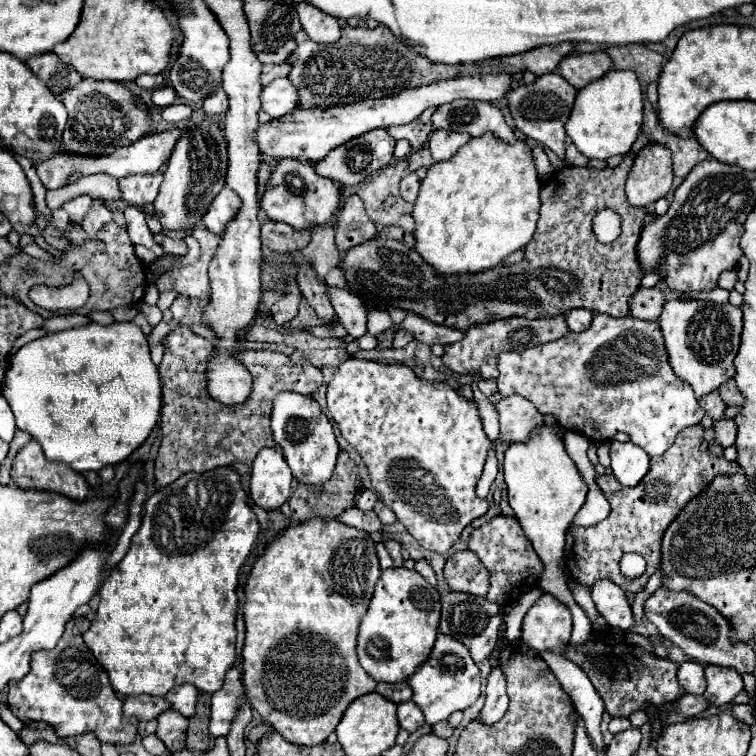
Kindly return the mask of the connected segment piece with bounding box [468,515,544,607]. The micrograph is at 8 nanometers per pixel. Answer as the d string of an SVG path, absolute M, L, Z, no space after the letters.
M498 515L492 521L484 523L482 527L474 529L468 539L468 551L472 551L482 565L490 573L490 589L488 601L496 601L496 605L504 607L510 601L510 593L526 593L538 585L540 575L544 573L544 563L540 561L538 553L534 551L532 543L524 537L522 527L514 517Z

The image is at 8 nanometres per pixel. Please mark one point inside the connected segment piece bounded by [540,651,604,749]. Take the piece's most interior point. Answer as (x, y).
(575, 682)

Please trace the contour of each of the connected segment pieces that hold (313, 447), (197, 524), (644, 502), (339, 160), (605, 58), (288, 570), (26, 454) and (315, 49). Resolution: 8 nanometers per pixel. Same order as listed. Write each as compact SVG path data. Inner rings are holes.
M288 391L280 393L274 399L272 433L298 483L322 485L324 481L330 481L340 447L336 443L336 435L330 419L320 411L318 403L312 397L304 397Z
M216 467L214 471L206 471L206 473L186 473L184 477L176 479L172 485L168 485L164 489L158 489L146 501L140 529L132 537L132 543L130 543L130 549L128 549L126 557L104 579L104 583L98 591L100 593L100 607L98 607L96 619L92 621L90 629L84 633L84 643L90 647L90 651L100 661L100 665L106 669L112 687L120 695L124 695L124 697L140 695L140 693L166 695L172 687L184 685L184 683L190 683L198 691L206 691L206 693L214 693L214 691L220 689L224 673L236 661L236 653L234 653L234 641L236 641L236 627L234 627L234 621L236 621L236 585L238 585L236 575L240 575L240 567L244 565L244 561L252 553L252 547L254 547L254 543L258 539L258 533L260 533L258 519L252 513L252 509L248 507L246 499L248 497L246 497L246 491L242 487L240 475L236 471L232 471L230 467Z
M684 427L678 435L672 447L650 459L650 471L644 475L644 481L640 485L628 489L616 481L614 475L602 475L596 477L596 483L604 491L608 503L610 503L610 515L592 527L570 527L568 529L568 545L564 551L564 561L568 567L568 575L582 583L592 587L598 579L612 579L626 595L634 595L642 591L646 581L652 577L660 563L660 543L662 535L668 529L668 525L678 517L678 513L684 509L684 505L696 497L696 493L702 493L704 487L710 485L712 477L724 475L730 477L736 471L740 471L736 461L726 461L724 457L714 457L708 451L702 451L702 427ZM622 553L638 553L646 559L646 571L640 577L626 579L620 575L618 559Z
M374 129L372 133L364 133L360 137L354 137L352 141L346 141L344 145L340 145L340 149L332 149L332 153L324 157L324 161L316 161L312 163L312 167L322 177L328 177L340 185L358 185L366 177L370 177L372 173L376 173L378 169L390 163L394 153L394 143L396 141L384 129Z
M606 51L568 55L558 65L558 73L576 89L582 89L588 83L604 77L610 69L612 69L612 59Z
M312 519L300 525L294 525L290 529L284 529L280 533L280 537L276 541L272 541L266 551L258 557L258 561L254 563L244 593L246 593L246 603L244 603L244 621L246 621L246 641L244 641L244 649L242 649L242 657L244 657L244 687L246 687L246 695L250 699L252 709L258 711L258 715L270 723L286 741L294 743L294 745L304 745L304 747L312 747L312 745L320 745L326 741L326 737L336 729L338 721L342 719L342 713L346 711L346 707L358 699L360 695L372 693L376 687L376 681L372 677L368 677L368 673L360 667L358 657L356 657L356 639L358 639L358 629L362 623L362 617L368 611L370 605L370 597L374 591L374 585L380 577L380 565L378 565L378 557L376 557L376 549L374 549L374 541L368 533L358 531L354 527L342 525L334 519Z
M36 441L24 445L14 457L12 481L24 489L54 491L74 501L84 501L88 495L86 479L64 463L48 461Z
M344 27L336 43L314 43L304 31L296 33L296 51L286 59L290 65L288 79L300 91L300 109L348 105L348 101L380 99L396 89L420 87L436 83L442 77L442 67L416 55L408 45L396 39L386 27Z

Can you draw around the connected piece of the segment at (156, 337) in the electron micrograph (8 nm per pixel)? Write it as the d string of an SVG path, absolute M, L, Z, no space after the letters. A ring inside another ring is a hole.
M174 319L174 321L170 321L170 323L164 323L164 321L160 321L154 329L152 329L152 333L146 337L148 339L148 343L150 345L156 345L156 343L160 343L172 329L176 329L180 323Z

